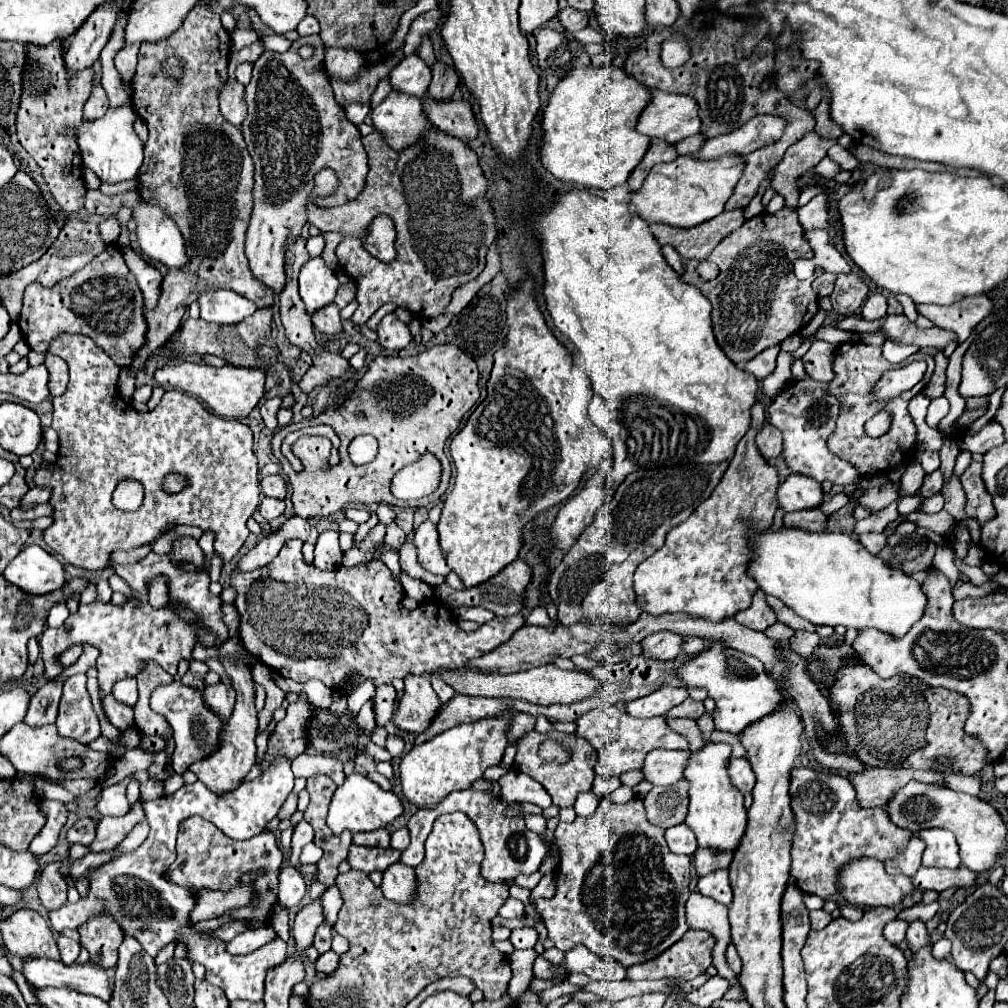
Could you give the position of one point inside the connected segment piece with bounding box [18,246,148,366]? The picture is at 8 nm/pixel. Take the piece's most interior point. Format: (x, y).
(103, 301)

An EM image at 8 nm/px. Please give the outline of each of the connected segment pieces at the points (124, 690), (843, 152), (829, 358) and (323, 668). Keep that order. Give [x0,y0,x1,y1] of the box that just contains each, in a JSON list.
[[112,678,138,706],[828,144,858,170],[802,340,836,382],[232,540,524,692]]

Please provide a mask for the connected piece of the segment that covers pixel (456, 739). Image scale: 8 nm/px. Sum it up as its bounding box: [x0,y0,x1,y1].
[398,716,512,808]

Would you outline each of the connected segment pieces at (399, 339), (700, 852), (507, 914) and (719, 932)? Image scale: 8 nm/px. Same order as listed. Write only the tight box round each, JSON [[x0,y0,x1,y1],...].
[[376,314,412,350],[694,848,732,876],[498,898,524,918],[686,892,738,986]]

